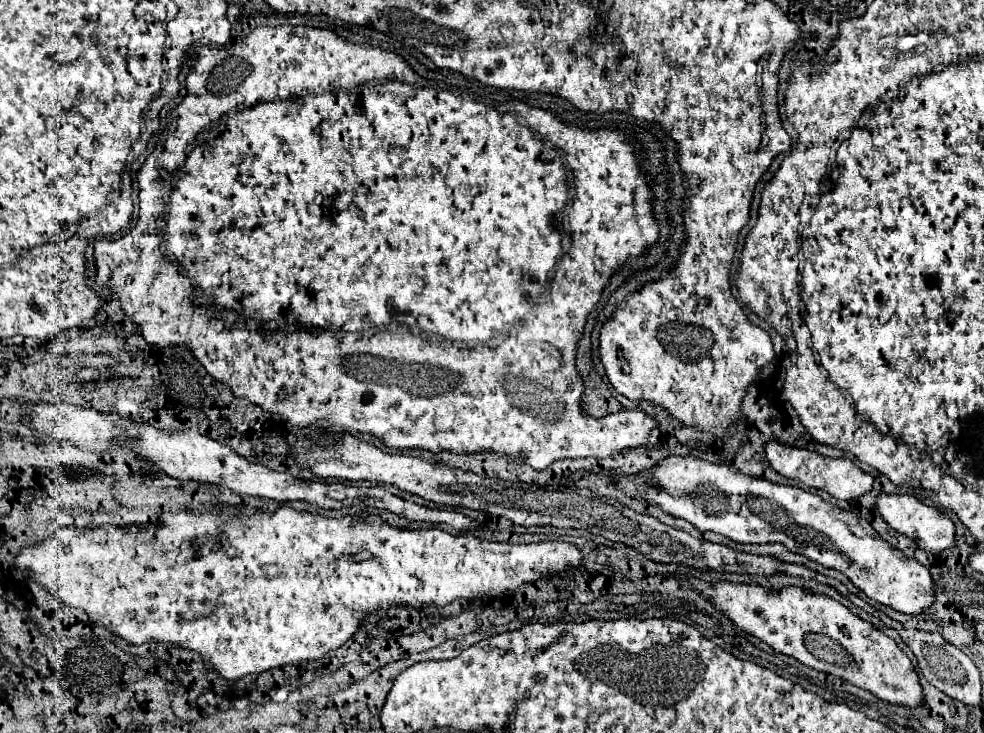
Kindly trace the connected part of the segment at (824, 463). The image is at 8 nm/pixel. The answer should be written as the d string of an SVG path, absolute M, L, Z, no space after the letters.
M767 442L765 446L765 454L767 460L771 462L771 466L775 468L775 472L779 472L781 476L789 478L789 480L797 480L809 488L819 488L825 490L827 494L839 498L839 500L855 500L863 494L867 494L873 488L873 476L859 470L851 460L843 460L843 458L827 458L821 456L817 452L805 450L805 448L795 448L795 446L785 446L781 442Z

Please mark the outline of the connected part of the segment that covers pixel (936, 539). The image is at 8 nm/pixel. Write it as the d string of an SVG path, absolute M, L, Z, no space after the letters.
M879 494L877 510L881 512L881 516L885 518L885 522L891 528L901 532L903 536L907 536L909 540L913 540L919 548L925 548L927 552L943 552L943 550L949 550L949 548L957 546L953 520L947 514L943 514L941 510L937 510L935 506L929 508L927 504L923 504L915 496L907 496L907 494Z

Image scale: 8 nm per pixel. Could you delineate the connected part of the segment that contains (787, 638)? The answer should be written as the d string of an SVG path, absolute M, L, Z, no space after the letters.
M691 578L689 582L699 590L699 594L711 598L713 606L731 618L741 630L751 632L755 638L767 642L773 650L793 656L813 670L843 678L845 682L851 682L889 704L907 708L917 708L923 704L923 688L909 656L895 644L895 640L885 636L871 622L851 614L843 604L795 586L773 594L755 584L739 586L719 582L709 586L697 578Z

